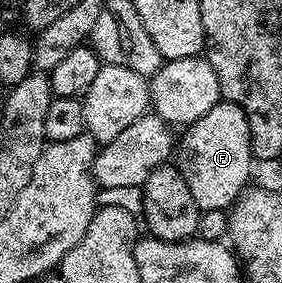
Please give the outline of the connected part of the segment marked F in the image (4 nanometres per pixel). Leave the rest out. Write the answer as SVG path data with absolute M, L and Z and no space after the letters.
M219 100L209 107L201 119L182 130L183 138L177 141L177 164L193 203L201 211L207 209L230 210L239 194L248 186L251 177L251 140L249 119L241 107L232 101Z

